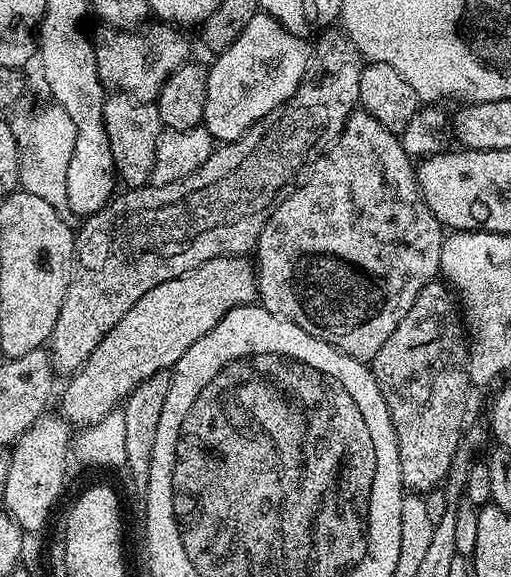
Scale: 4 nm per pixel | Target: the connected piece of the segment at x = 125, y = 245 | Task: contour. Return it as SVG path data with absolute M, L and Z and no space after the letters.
M343 40L340 46L329 47L319 59L316 57L310 63L309 69L303 77L303 81L296 91L293 92L291 98L285 100L284 103L269 112L264 118L253 123L239 139L224 141L222 145L212 150L209 160L205 160L205 164L201 164L201 168L197 168L197 172L193 172L181 180L170 182L164 186L152 186L148 184L138 188L124 189L122 191L124 193L123 195L120 193L114 201L101 207L97 213L86 215L82 219L83 227L78 227L75 235L75 265L71 271L71 283L67 289L65 300L61 304L61 312L57 312L57 324L53 324L53 332L49 339L52 371L56 375L63 374L62 376L70 376L76 370L81 369L85 364L85 360L89 360L93 348L97 348L97 344L101 344L101 340L107 335L109 328L113 328L113 324L117 324L117 320L121 320L121 316L125 316L125 312L129 312L129 308L133 308L133 304L137 304L137 300L141 300L141 296L145 296L145 292L149 292L149 288L157 288L157 284L165 284L165 280L173 280L177 276L181 276L185 272L189 272L193 268L205 264L205 260L226 258L228 256L250 255L254 251L257 240L261 236L261 228L265 228L265 224L269 220L271 213L287 199L288 194L295 189L300 179L304 177L305 171L310 167L311 163L319 155L324 154L328 146L334 144L339 133L345 128L349 116L360 105L358 85L361 84L363 67L364 63L361 61L360 55L357 53L355 47L351 45L350 41Z

